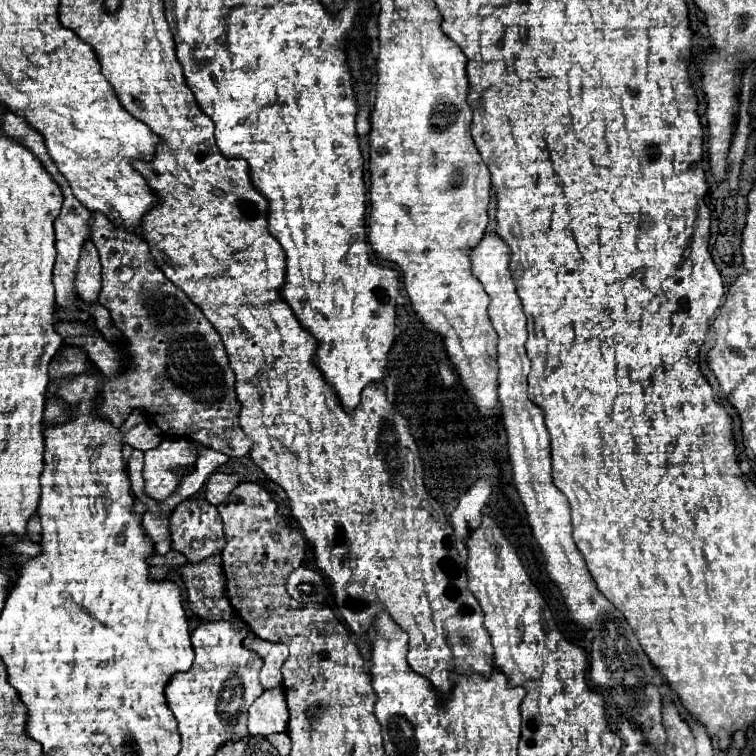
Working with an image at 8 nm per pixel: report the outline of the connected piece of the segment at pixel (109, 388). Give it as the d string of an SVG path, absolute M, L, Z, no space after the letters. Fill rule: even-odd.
M98 212L92 214L90 228L102 262L100 304L108 308L132 356L130 368L118 380L104 380L98 414L120 428L132 408L142 408L164 436L196 440L230 458L246 456L252 440L238 426L240 402L234 390L234 372L216 328L164 276L140 236L116 228ZM122 274L130 278L122 280Z

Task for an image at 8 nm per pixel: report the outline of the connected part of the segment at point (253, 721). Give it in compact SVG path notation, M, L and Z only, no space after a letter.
M282 688L264 690L260 698L248 708L248 730L250 734L270 736L274 732L286 732L288 708Z

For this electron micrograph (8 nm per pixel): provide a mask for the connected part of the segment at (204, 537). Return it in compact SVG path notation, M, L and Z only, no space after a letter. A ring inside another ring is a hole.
M184 500L180 502L170 518L172 530L172 548L186 554L188 562L200 562L206 556L218 554L224 548L224 532L222 532L222 518L216 506L208 504L206 500Z

